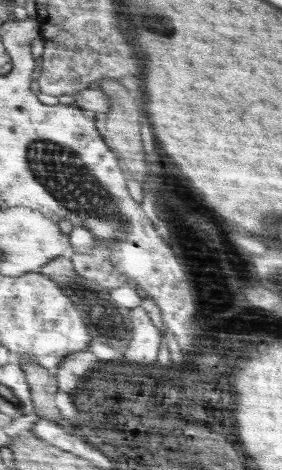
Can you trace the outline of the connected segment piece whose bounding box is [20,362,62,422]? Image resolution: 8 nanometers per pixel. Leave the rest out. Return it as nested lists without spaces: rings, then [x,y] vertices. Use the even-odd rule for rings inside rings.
[[[22,362],[20,368],[30,387],[31,398],[36,407],[34,412],[47,421],[60,420],[62,416],[55,402],[59,391],[56,373],[44,370],[42,366],[32,362]]]

